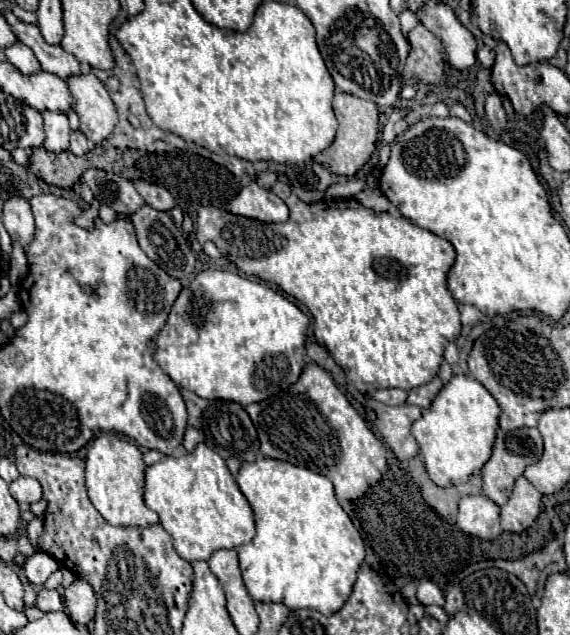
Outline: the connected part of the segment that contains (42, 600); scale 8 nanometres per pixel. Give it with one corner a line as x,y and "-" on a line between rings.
42,589
36,593
36,609
40,611
60,611
64,607
60,593
54,589

